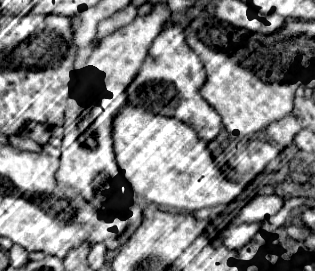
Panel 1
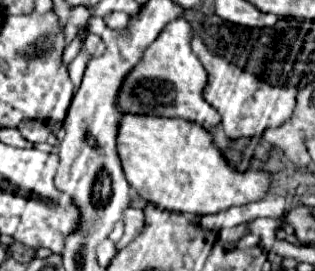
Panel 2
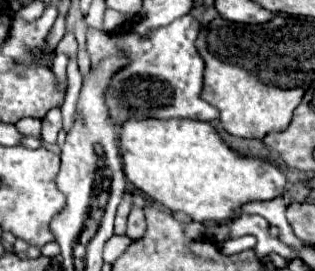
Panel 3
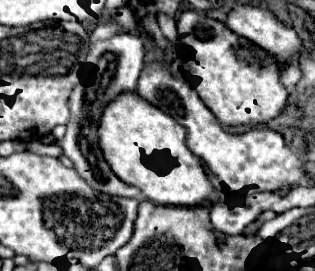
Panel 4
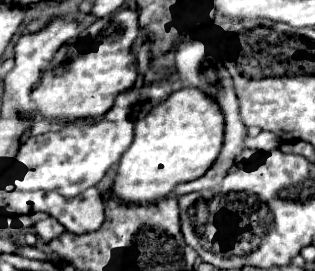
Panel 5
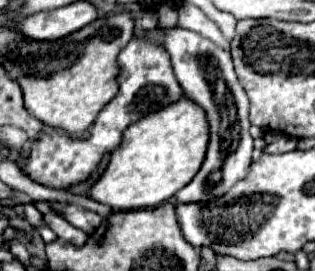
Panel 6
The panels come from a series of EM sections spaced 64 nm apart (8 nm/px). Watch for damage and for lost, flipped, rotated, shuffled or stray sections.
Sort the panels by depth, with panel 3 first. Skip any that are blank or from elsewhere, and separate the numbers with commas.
3, 2, 1, 6, 4, 5

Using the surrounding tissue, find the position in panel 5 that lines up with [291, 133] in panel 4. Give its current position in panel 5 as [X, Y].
[23, 133]

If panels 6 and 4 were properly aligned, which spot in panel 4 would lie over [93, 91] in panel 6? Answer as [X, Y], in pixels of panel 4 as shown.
[221, 91]

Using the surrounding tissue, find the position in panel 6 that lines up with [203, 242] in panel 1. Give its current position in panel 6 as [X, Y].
[111, 242]

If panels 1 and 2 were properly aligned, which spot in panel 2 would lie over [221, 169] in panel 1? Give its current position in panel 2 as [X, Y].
[221, 169]

